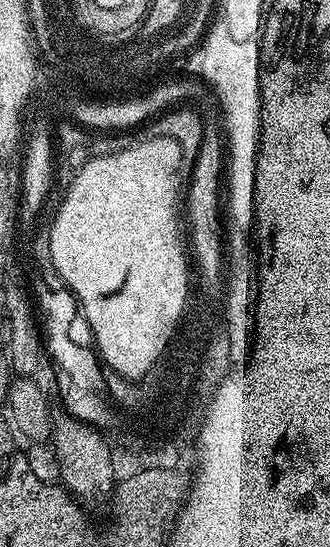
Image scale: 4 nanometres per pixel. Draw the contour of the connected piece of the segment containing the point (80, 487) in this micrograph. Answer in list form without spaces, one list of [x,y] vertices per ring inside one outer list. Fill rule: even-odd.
[[[66,411],[54,414],[50,444],[55,450],[55,458],[59,464],[59,481],[63,488],[84,507],[108,504],[111,501],[112,460],[103,446],[102,435],[98,428],[72,417]]]

